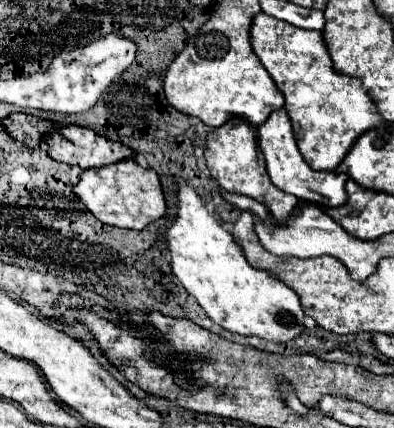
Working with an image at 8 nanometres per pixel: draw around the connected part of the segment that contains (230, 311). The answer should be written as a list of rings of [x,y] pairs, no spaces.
[[[179,179],[179,213],[177,219],[173,221],[171,229],[167,231],[167,241],[169,241],[169,251],[173,255],[171,267],[177,279],[183,283],[189,295],[197,299],[197,303],[205,309],[205,313],[223,329],[239,335],[255,335],[273,343],[287,343],[295,337],[299,337],[305,331],[303,325],[303,307],[299,303],[299,297],[293,289],[289,289],[285,283],[279,279],[273,279],[267,271],[253,269],[247,259],[243,257],[243,251],[239,245],[233,241],[229,231],[223,229],[223,225],[211,215],[201,201],[201,197],[195,193],[193,187],[189,187],[183,179]]]

